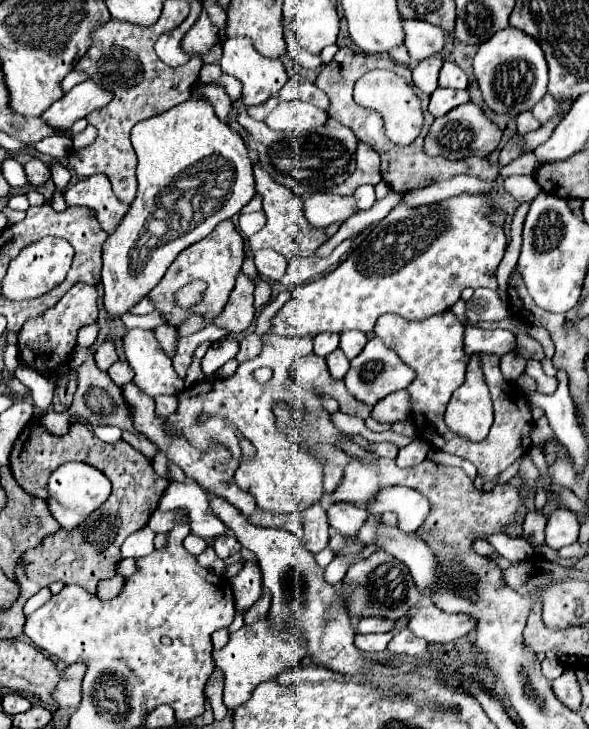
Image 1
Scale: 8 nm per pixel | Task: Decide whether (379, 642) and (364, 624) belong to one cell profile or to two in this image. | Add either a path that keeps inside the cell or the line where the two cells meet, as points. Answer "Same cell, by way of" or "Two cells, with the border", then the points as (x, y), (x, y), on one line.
Two cells, with the border (356, 634), (379, 634), (392, 631)

